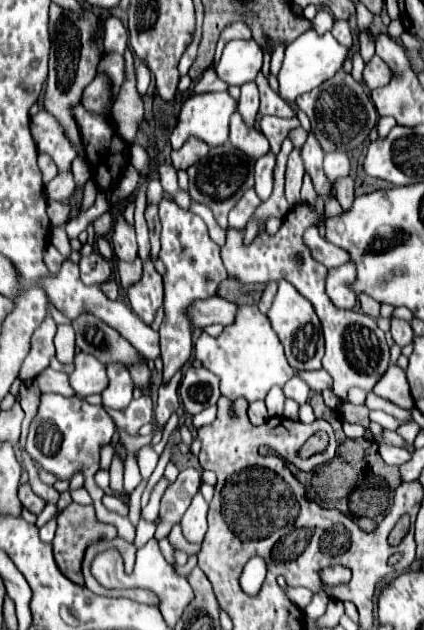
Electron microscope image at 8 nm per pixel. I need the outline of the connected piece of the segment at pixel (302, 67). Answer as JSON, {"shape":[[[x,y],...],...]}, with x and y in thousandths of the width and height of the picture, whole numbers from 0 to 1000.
{"shape":[[[741,49],[712,52],[675,75],[665,110],[656,113],[656,151],[670,160],[698,160],[698,154],[708,154],[712,148],[726,148],[745,141],[755,132],[764,132],[769,125],[788,122],[788,116],[807,106],[816,87],[821,87],[821,78],[802,71],[783,59],[783,52],[764,52],[764,56],[750,56]]]}

